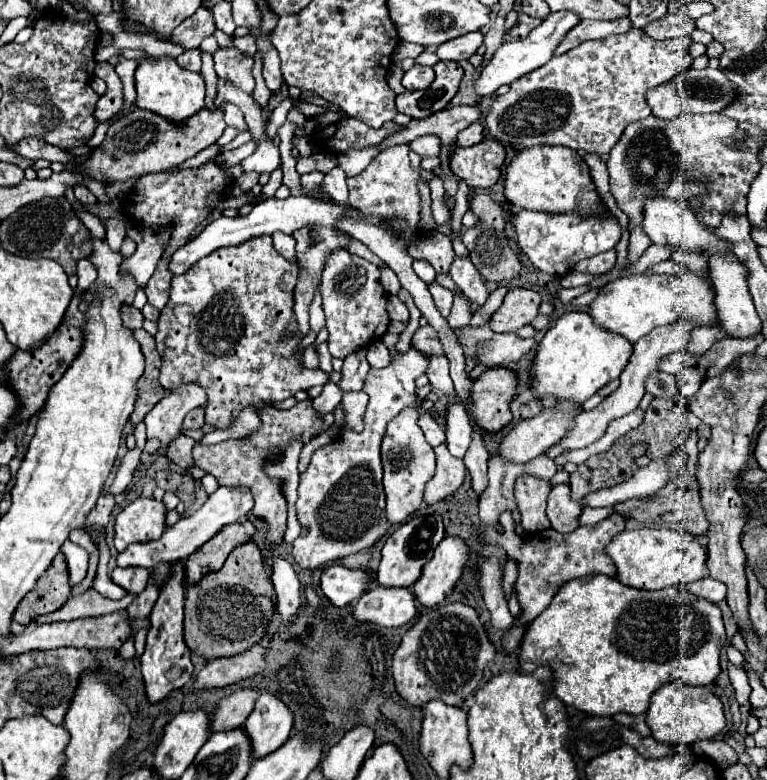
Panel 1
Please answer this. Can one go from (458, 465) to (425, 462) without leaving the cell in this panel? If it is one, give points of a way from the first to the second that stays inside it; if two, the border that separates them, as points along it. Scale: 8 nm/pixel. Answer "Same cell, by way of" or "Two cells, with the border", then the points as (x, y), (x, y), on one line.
Two cells, with the border (424, 505), (423, 501), (426, 484), (432, 479), (432, 476), (434, 476), (436, 471), (436, 453), (434, 448)

